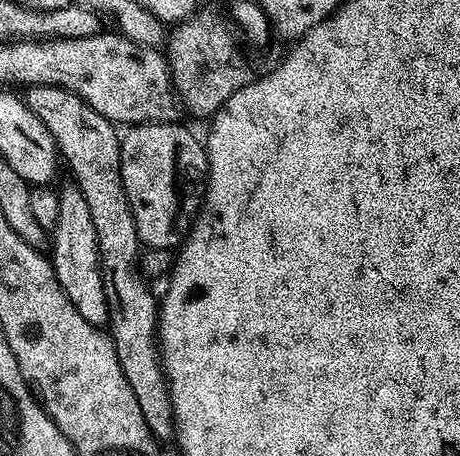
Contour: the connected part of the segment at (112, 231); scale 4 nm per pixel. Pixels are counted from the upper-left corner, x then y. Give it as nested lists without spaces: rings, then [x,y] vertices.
[[[34,83],[23,91],[25,104],[47,125],[53,140],[57,142],[60,158],[73,174],[76,190],[83,193],[87,209],[95,221],[95,235],[101,253],[101,272],[109,306],[108,334],[115,345],[123,377],[139,401],[143,421],[151,429],[154,439],[172,440],[175,435],[173,402],[169,392],[169,380],[165,372],[163,352],[159,346],[159,299],[153,296],[145,275],[141,272],[143,244],[137,236],[135,217],[131,217],[131,205],[123,189],[121,176],[121,135],[107,117],[95,113],[87,101],[75,93],[53,84]]]

